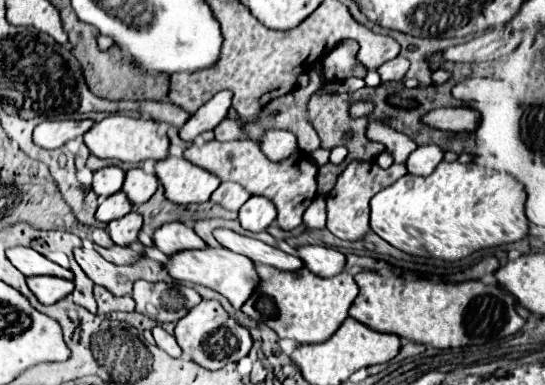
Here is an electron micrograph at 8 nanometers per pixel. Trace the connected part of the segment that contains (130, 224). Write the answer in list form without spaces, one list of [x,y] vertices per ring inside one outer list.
[[[136,211],[128,213],[122,219],[108,223],[108,233],[110,233],[112,241],[120,247],[128,247],[130,243],[134,243],[138,239],[140,229],[142,229],[142,217]]]

